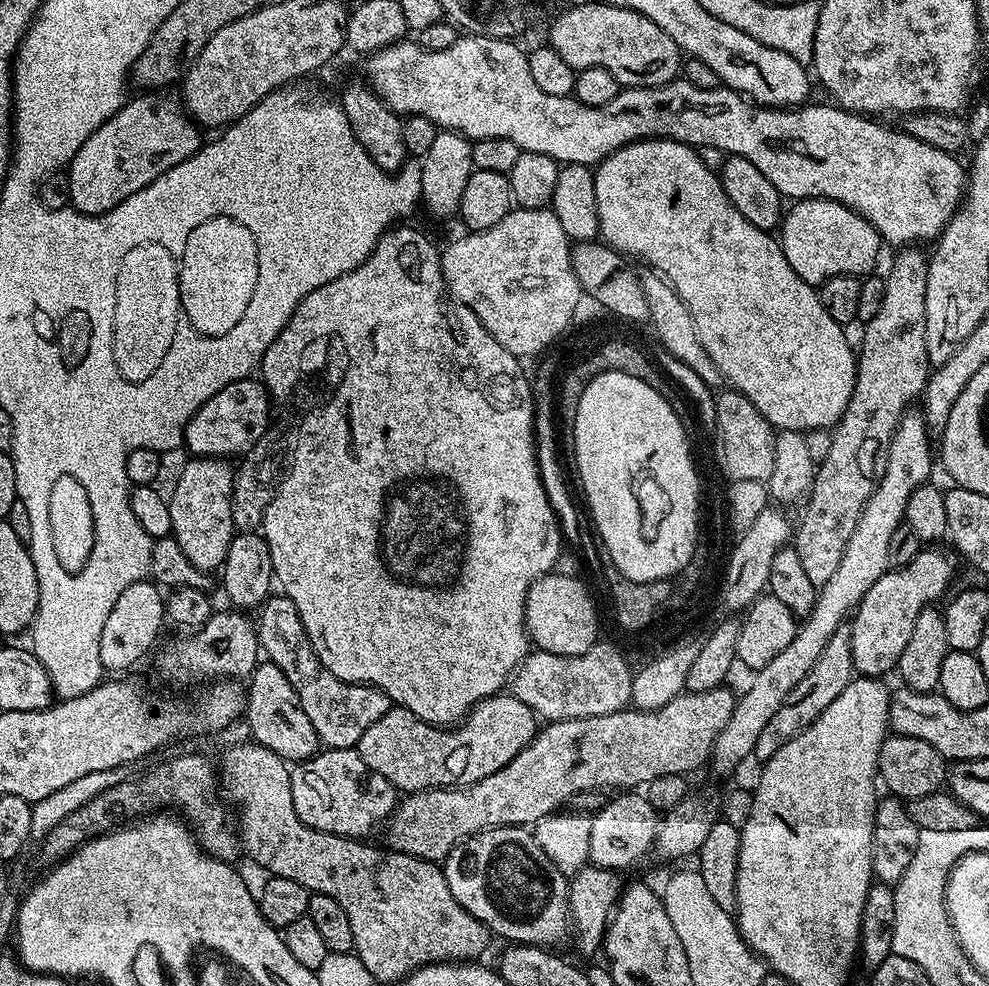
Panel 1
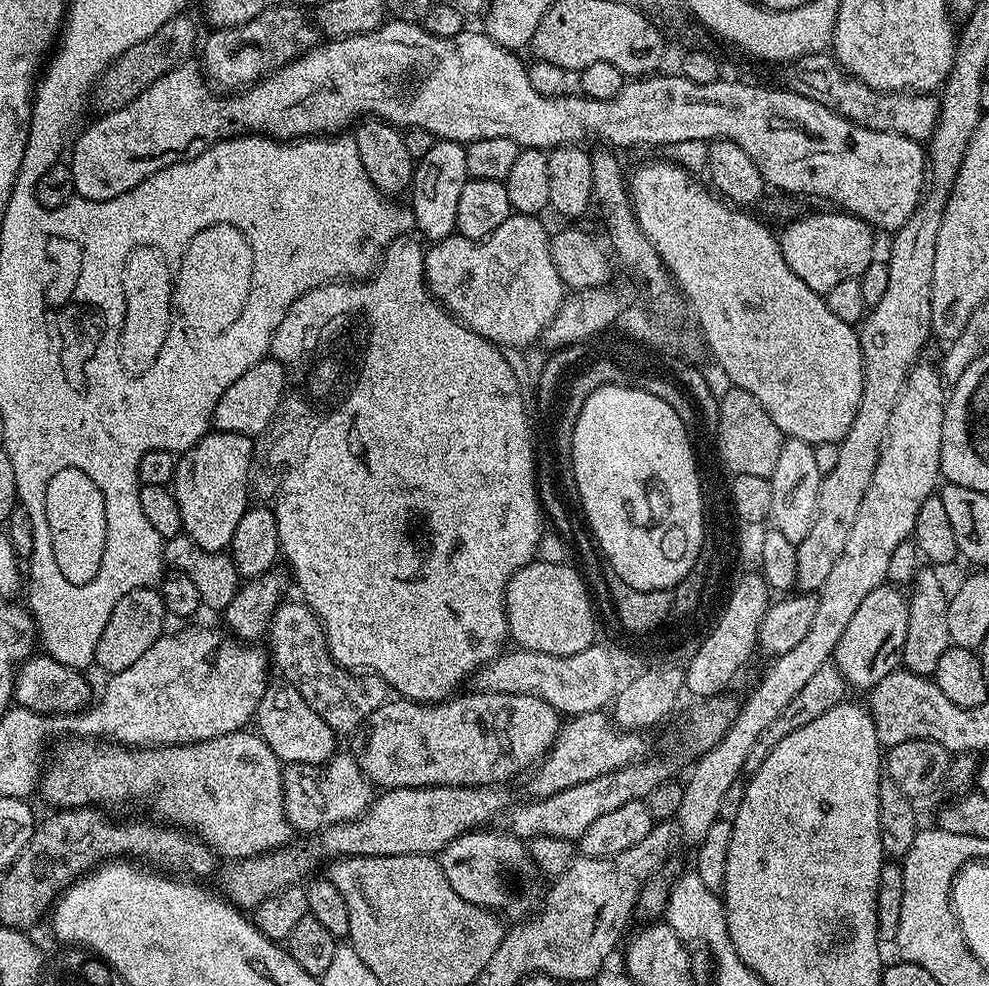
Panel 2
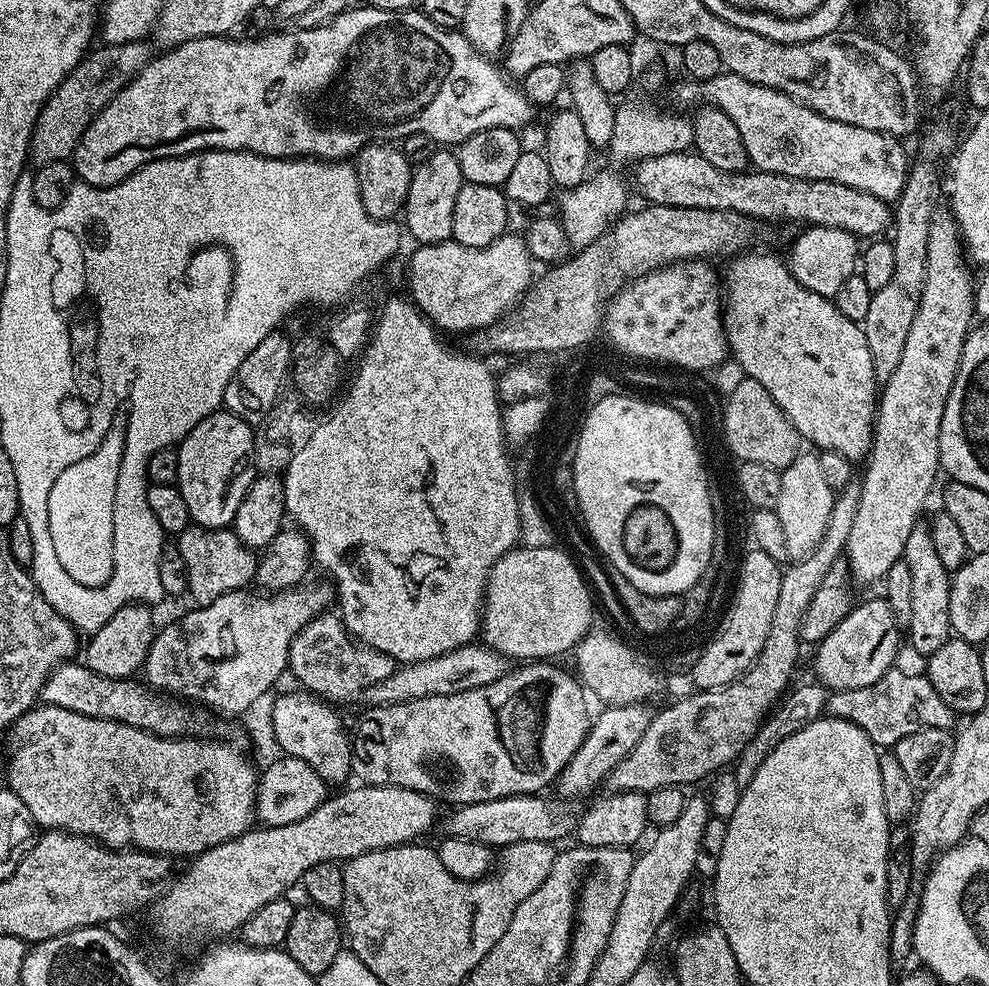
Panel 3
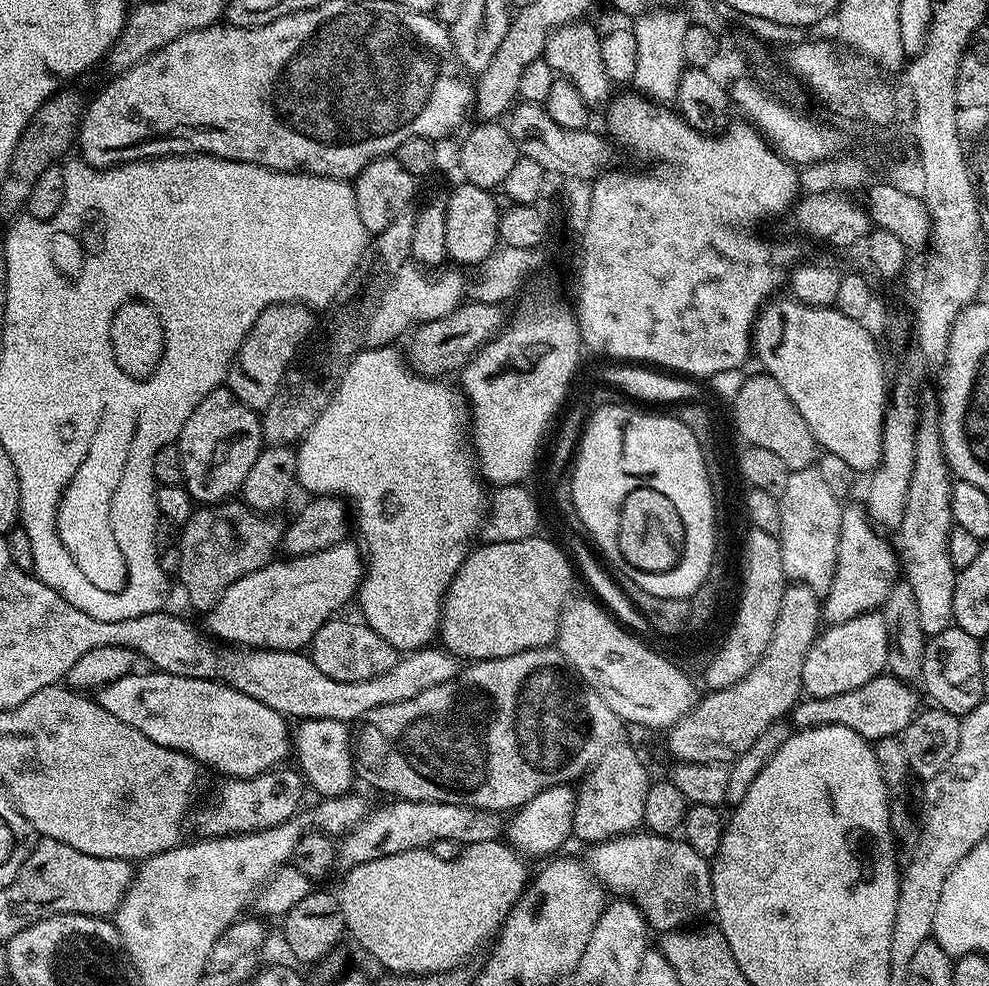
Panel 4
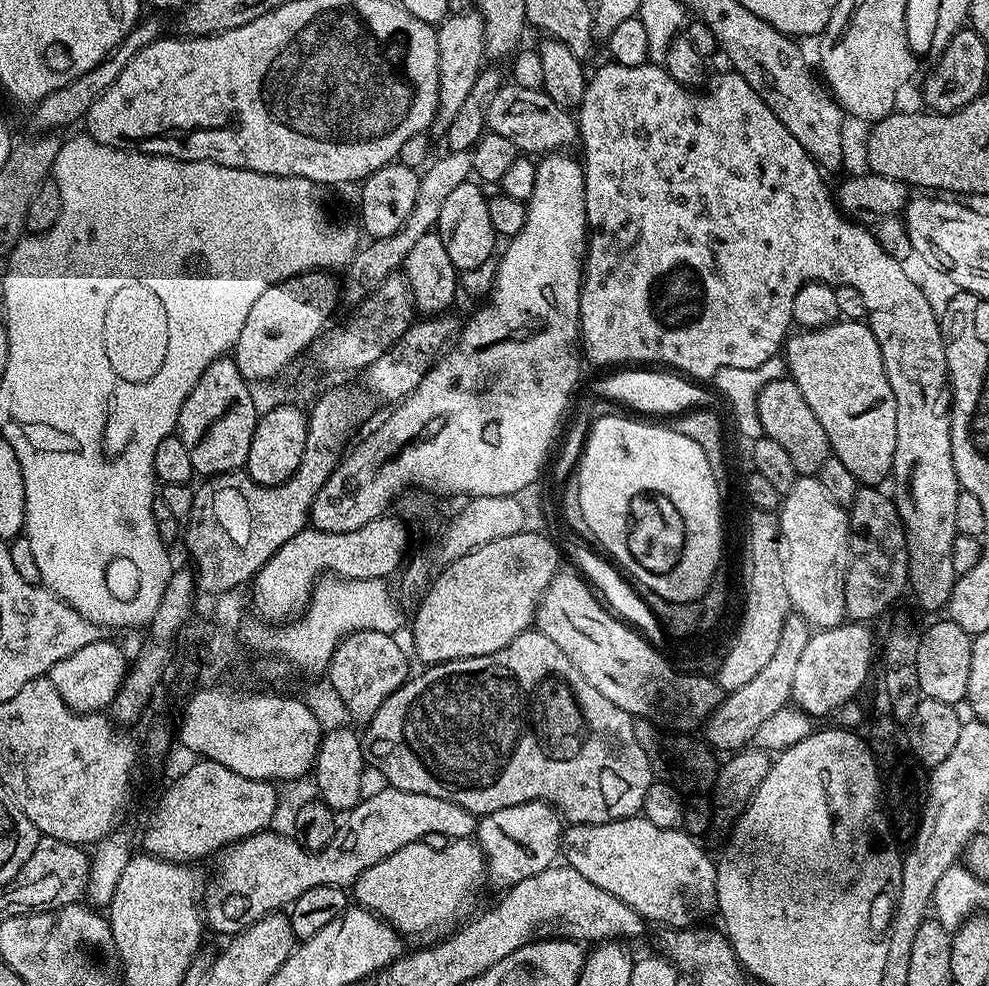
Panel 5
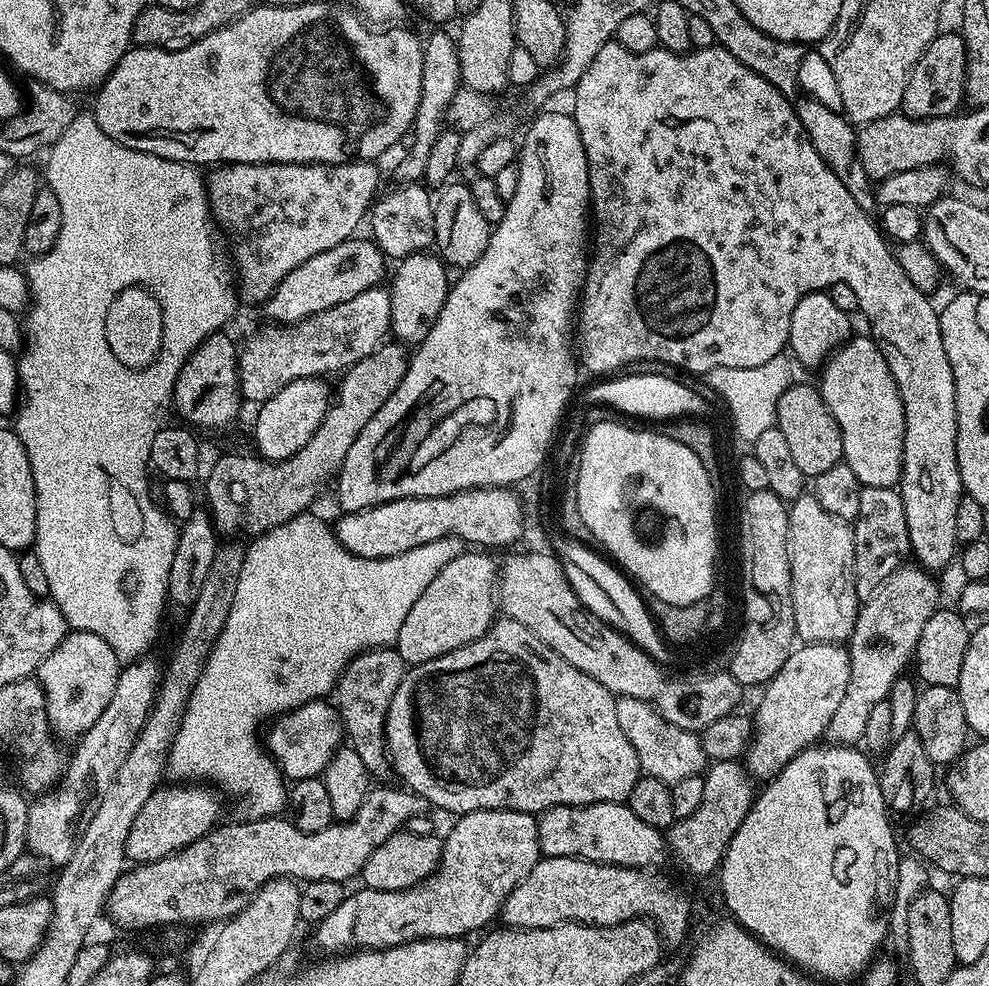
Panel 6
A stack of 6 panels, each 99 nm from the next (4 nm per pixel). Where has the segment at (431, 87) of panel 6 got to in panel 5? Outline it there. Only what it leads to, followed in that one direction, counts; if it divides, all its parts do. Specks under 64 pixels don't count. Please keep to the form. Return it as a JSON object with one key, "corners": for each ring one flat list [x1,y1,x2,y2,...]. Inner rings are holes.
{"corners":[[469,10,445,17,437,27,436,41,439,52,439,106,430,130,435,137,443,137,447,135,462,103,466,102,466,97,473,89,486,60,485,26,481,14]]}

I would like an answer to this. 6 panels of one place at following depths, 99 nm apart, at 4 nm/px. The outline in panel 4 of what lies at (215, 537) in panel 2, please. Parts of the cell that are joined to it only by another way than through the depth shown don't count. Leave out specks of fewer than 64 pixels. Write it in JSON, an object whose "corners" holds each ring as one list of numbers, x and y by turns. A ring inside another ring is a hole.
{"corners":[[221,386,215,388,209,396,202,398,202,402,198,402,198,406,194,410,194,414,190,414,190,418,186,418,186,426,182,426,180,435,178,437,178,447,180,453,182,454,182,470,184,471,183,483,186,485,188,492,192,495,193,501,200,506,219,506,229,498,241,491,244,486,244,479,246,474,250,474,250,466,254,466,254,462,260,457,262,451,262,445,265,443,264,439,264,429,262,427,262,420,259,415,253,409,247,408,244,403,241,402,235,394,232,393,231,388,227,386]]}

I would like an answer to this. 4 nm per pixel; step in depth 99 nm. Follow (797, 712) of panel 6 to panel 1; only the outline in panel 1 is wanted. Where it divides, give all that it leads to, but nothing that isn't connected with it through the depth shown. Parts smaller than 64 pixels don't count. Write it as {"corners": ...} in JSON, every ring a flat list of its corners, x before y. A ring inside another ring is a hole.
{"corners":[[921,550,916,553,913,560,907,561,903,566,893,567,882,574,874,586,860,600,859,608,855,609,850,620,852,634,852,666,861,677,880,678,883,672,888,672,897,667,900,662,902,650,910,642,910,634,914,634,914,622,918,622,918,614,929,602,936,599,948,588,948,564,944,556,936,550]]}

